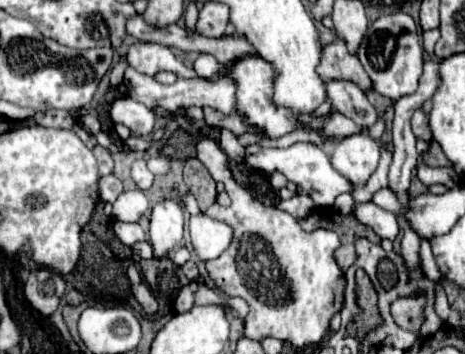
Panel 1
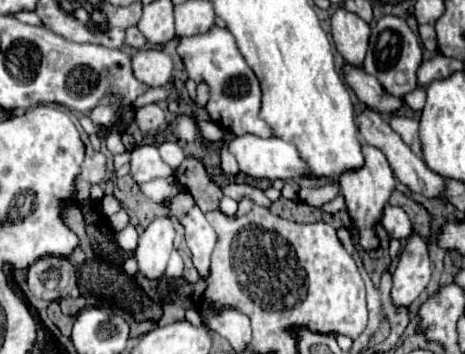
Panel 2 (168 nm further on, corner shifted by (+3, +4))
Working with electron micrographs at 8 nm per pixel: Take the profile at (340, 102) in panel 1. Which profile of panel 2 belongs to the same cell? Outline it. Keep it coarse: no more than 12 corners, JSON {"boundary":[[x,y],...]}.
{"boundary":[[363,107],[361,139],[381,149],[413,193],[439,197],[443,179],[411,153],[381,113]]}

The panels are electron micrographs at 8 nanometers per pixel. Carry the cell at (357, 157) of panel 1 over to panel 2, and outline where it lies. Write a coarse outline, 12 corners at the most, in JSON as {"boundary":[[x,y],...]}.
{"boundary":[[363,143],[363,167],[339,175],[341,195],[373,251],[395,179],[385,155]]}

